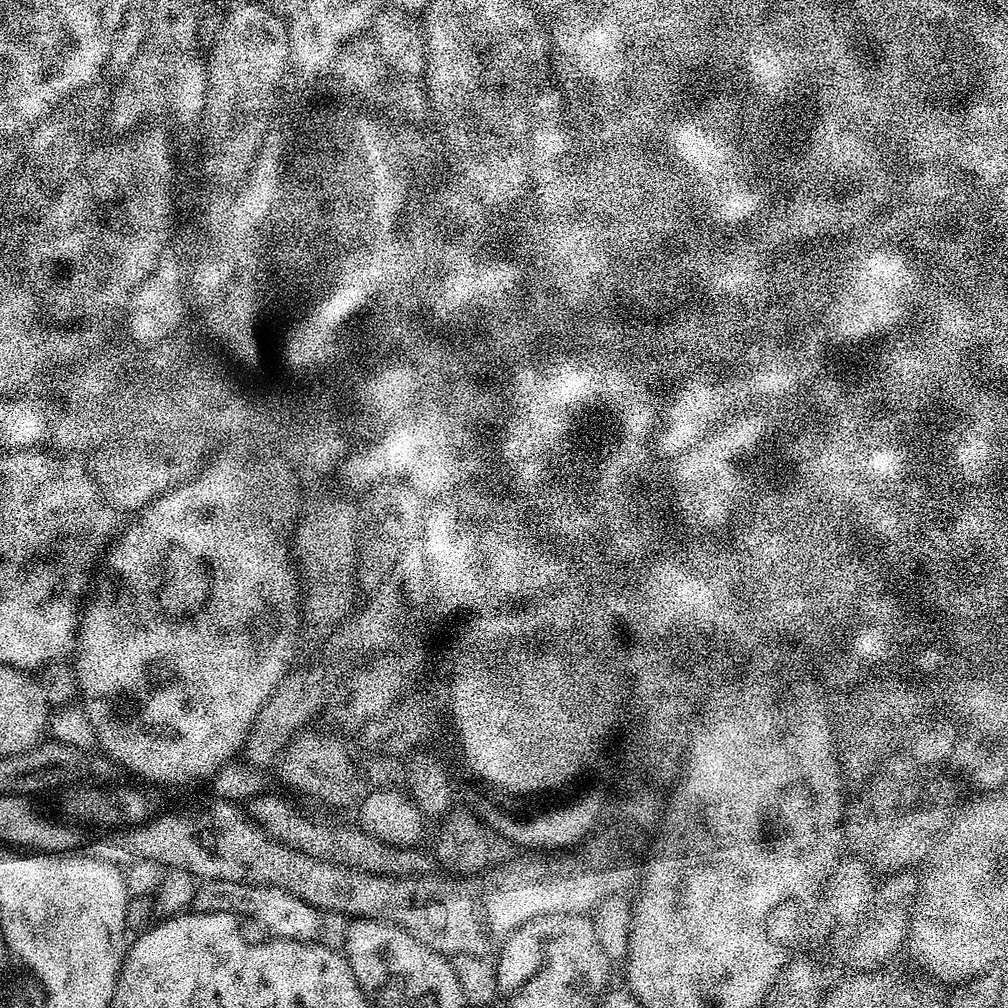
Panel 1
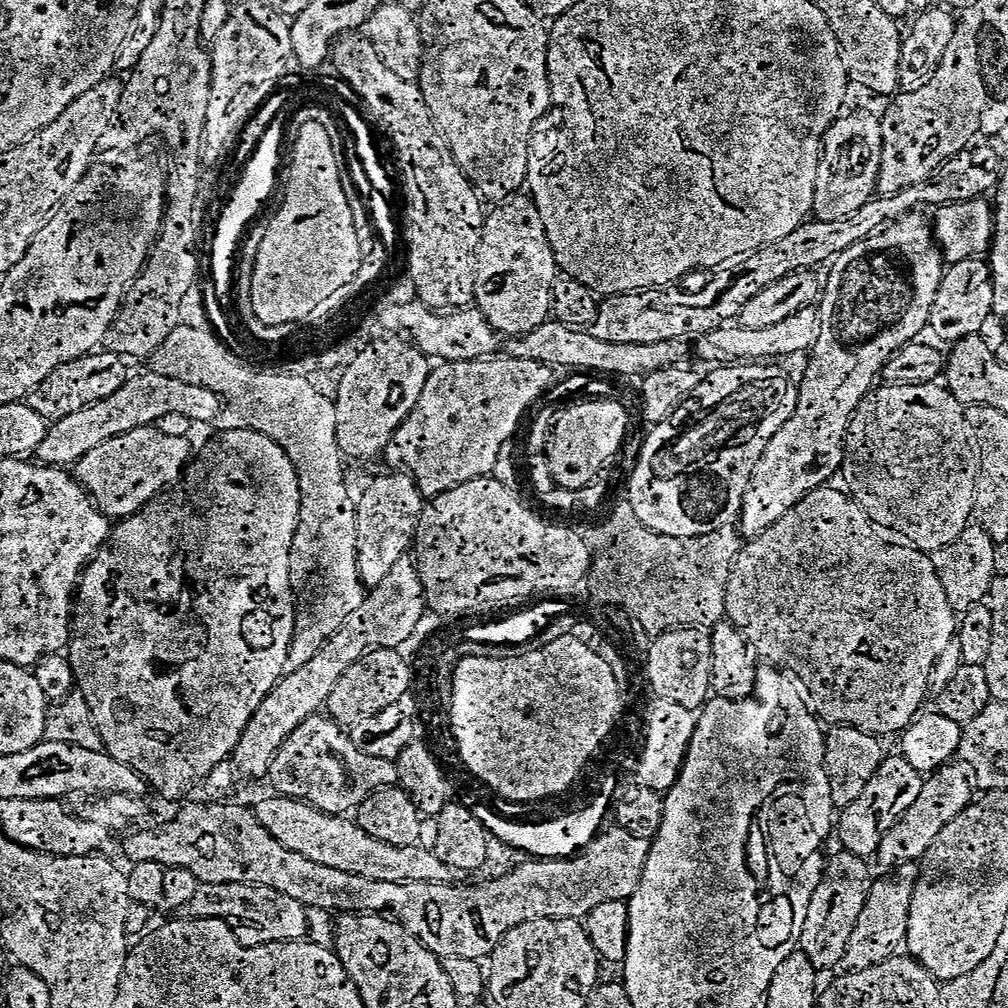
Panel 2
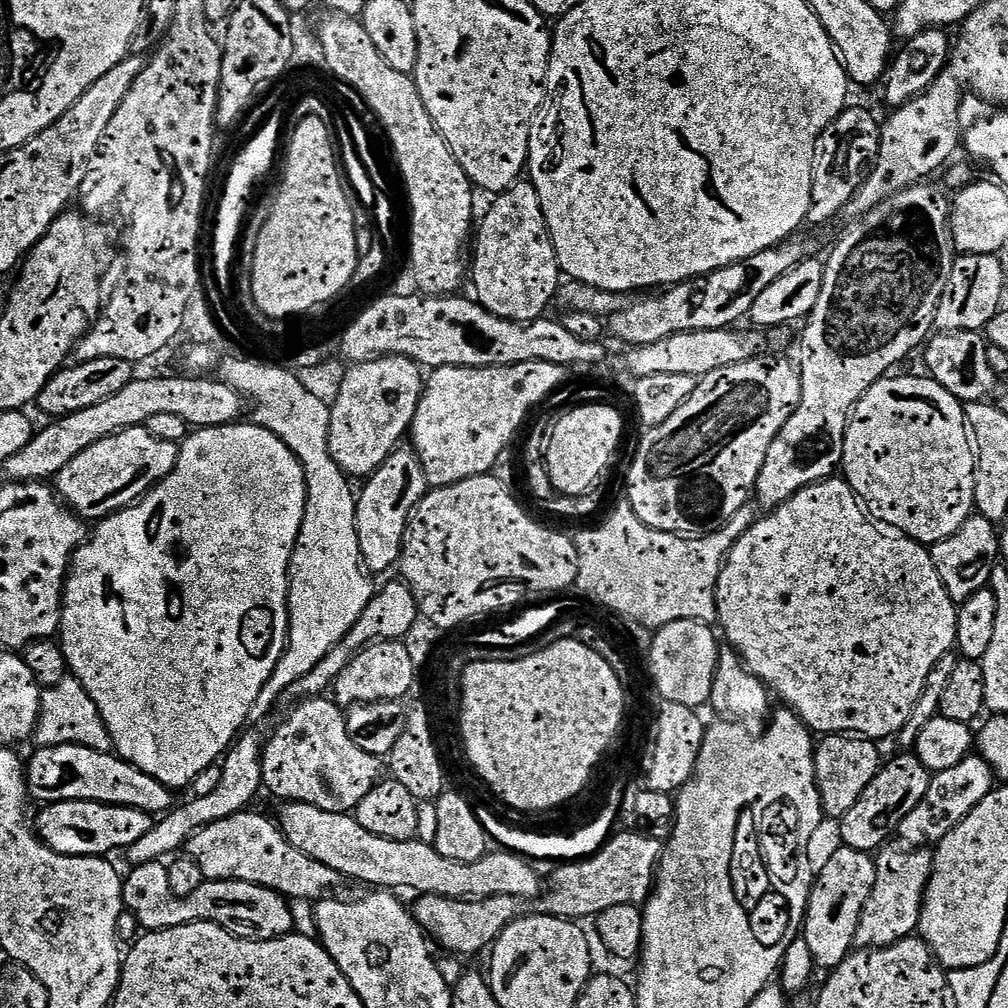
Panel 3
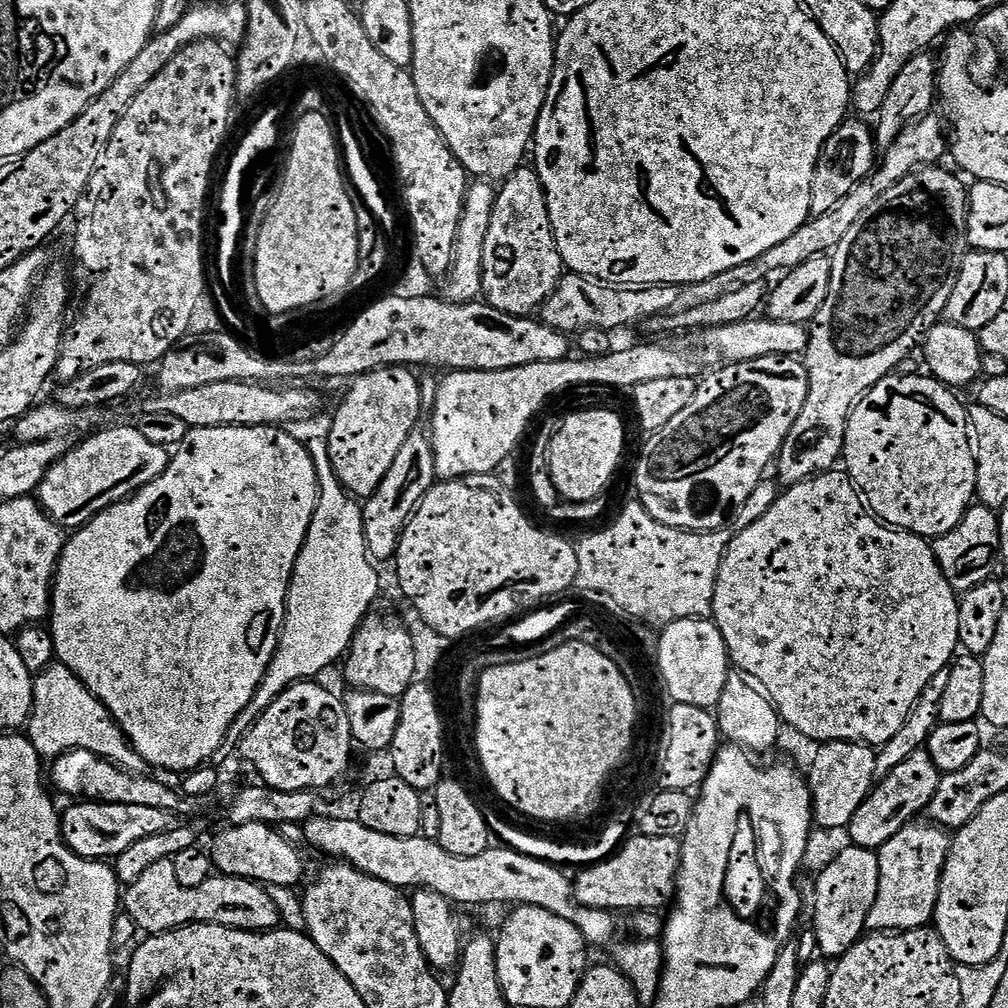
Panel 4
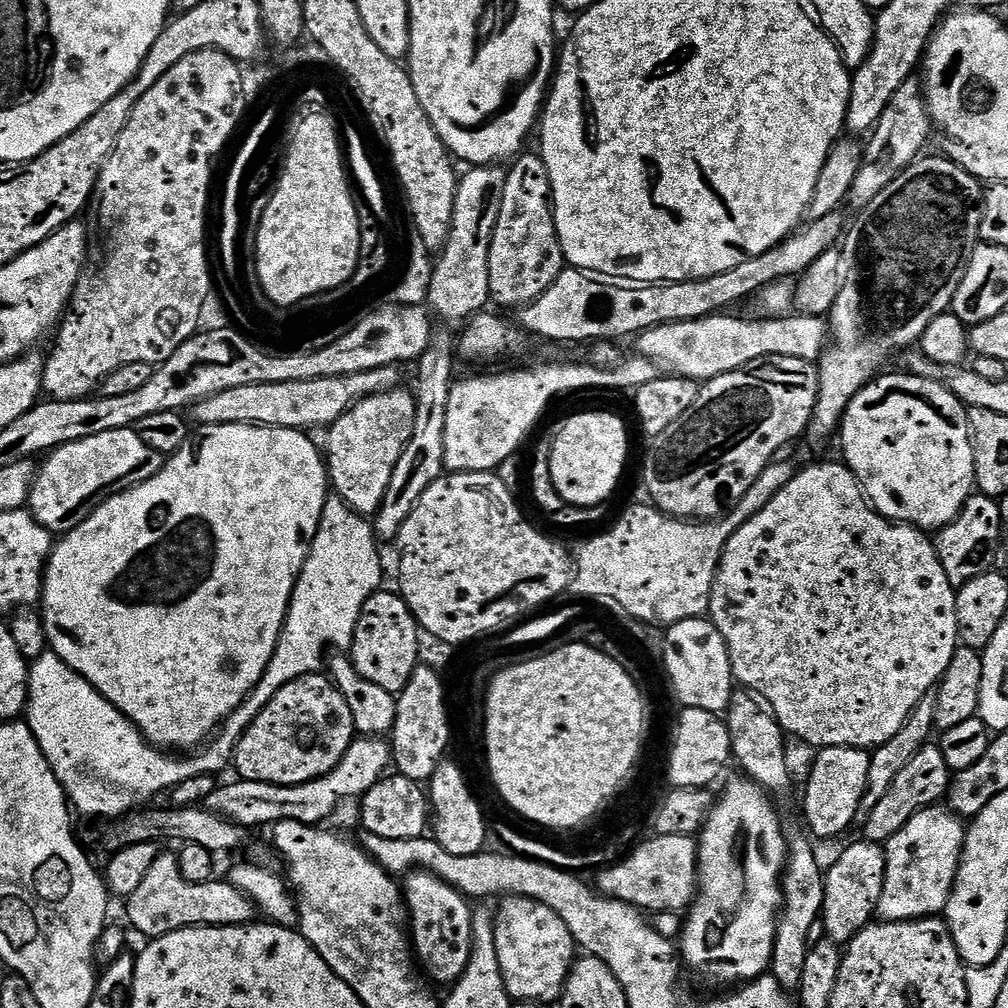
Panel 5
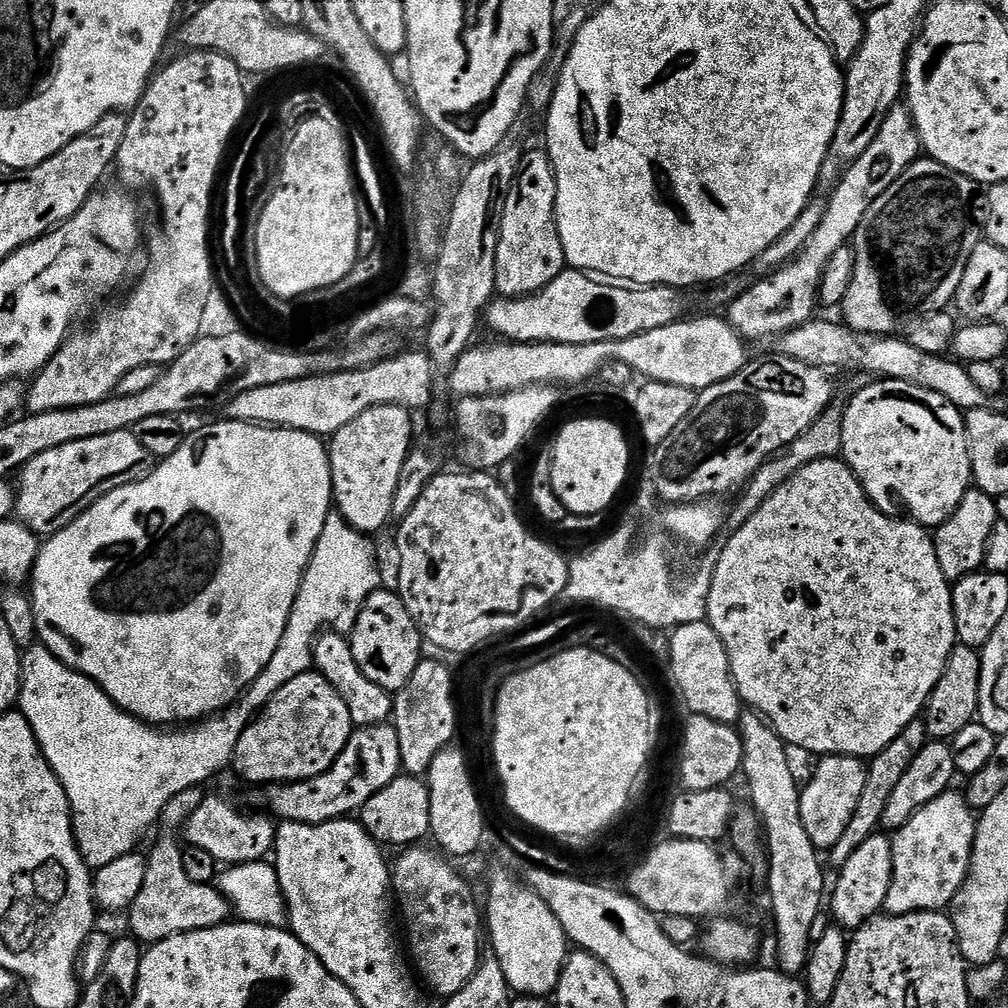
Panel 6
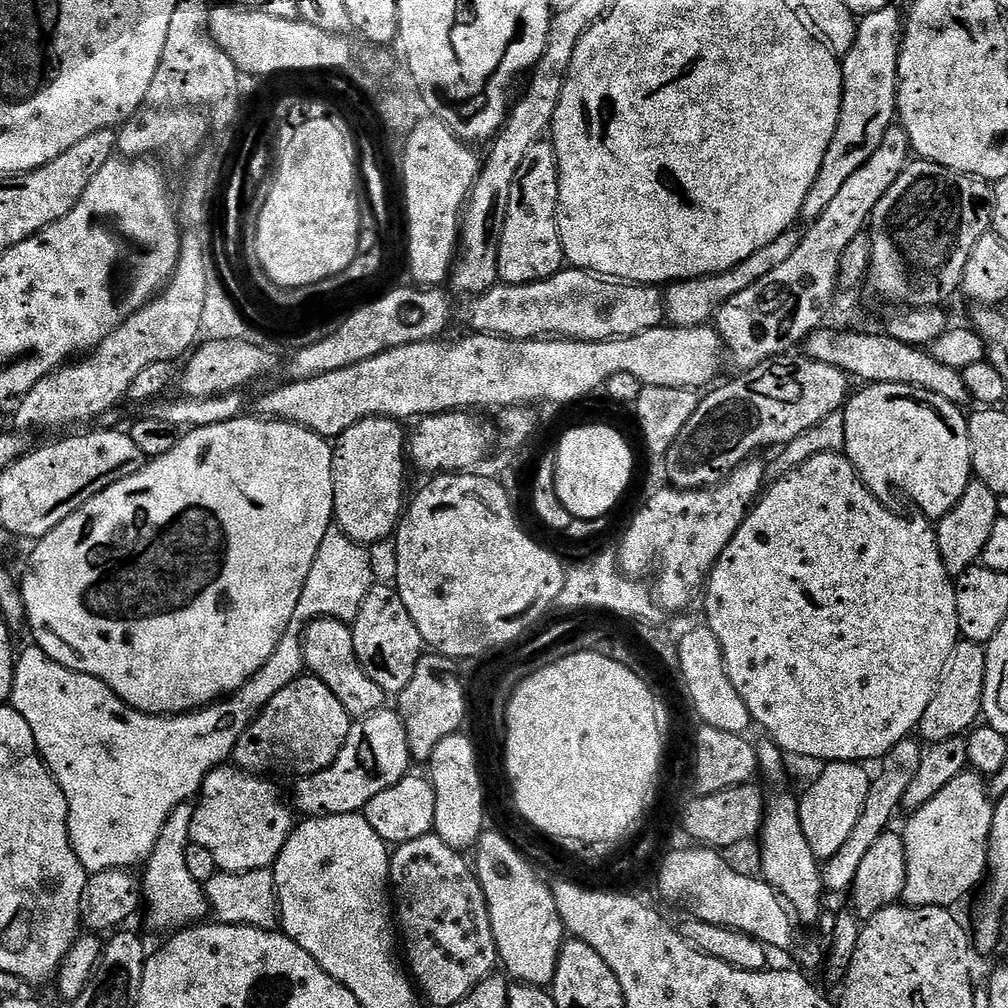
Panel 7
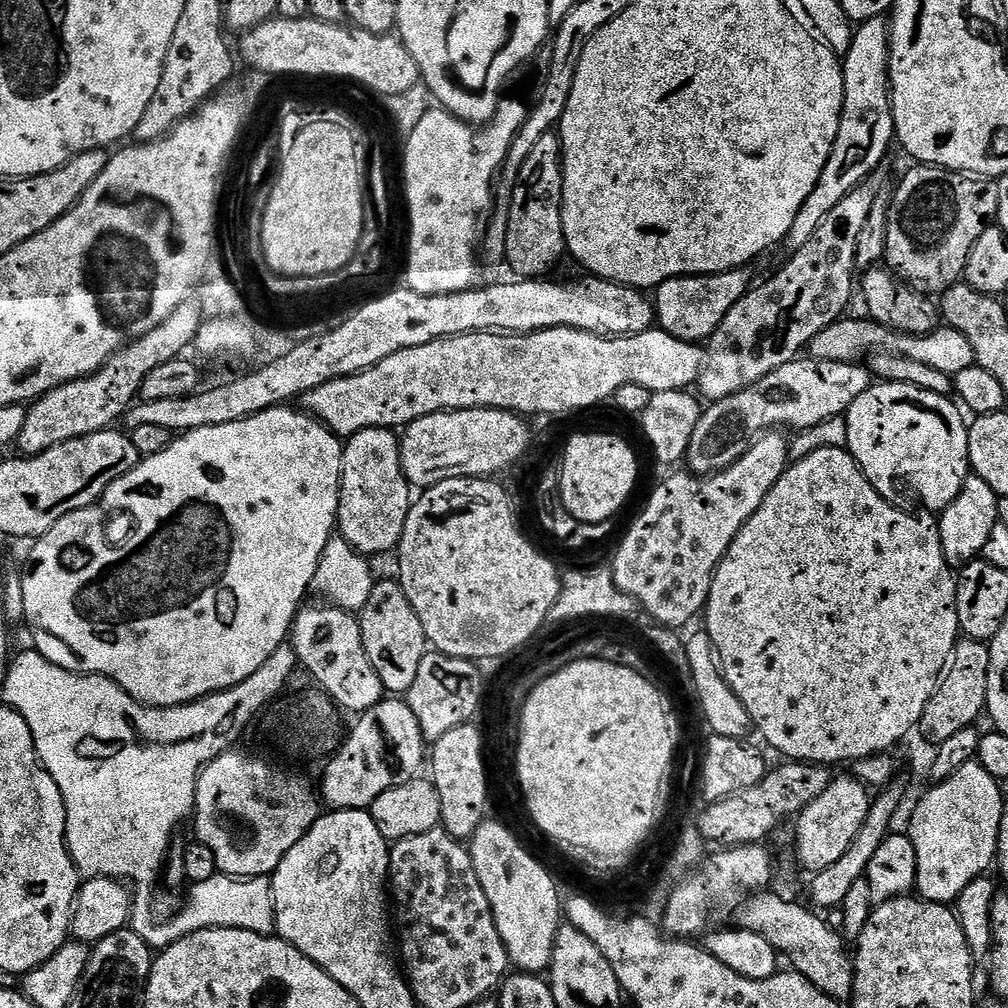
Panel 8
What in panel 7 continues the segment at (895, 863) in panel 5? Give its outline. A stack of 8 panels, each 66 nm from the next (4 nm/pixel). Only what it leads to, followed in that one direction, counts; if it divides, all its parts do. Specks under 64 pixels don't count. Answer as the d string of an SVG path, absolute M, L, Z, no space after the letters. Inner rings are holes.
M965 770L945 786L938 790L926 806L911 813L907 817L908 825L902 828L904 845L906 846L906 886L902 897L909 908L946 908L968 896L976 887L981 887L988 871L988 847L990 846L990 830L994 826L994 800L988 794L985 777L978 772Z

